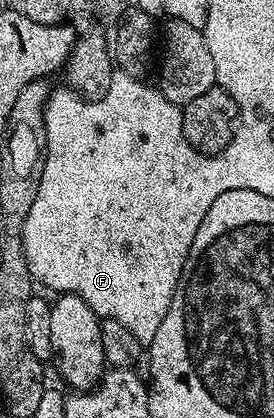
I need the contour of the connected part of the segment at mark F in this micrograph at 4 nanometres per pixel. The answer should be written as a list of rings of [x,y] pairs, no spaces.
[[[117,70],[114,71],[113,77],[109,79],[109,88],[101,93],[96,102],[86,102],[76,91],[74,91],[74,89],[68,86],[62,86],[58,92],[56,89],[56,91],[52,93],[51,99],[45,105],[45,165],[43,166],[43,174],[41,175],[41,181],[39,182],[39,190],[35,194],[35,202],[31,202],[31,214],[27,214],[27,222],[21,231],[21,241],[23,242],[23,250],[25,251],[25,257],[27,258],[29,273],[32,274],[34,281],[36,281],[40,287],[42,284],[43,287],[50,288],[50,290],[53,291],[53,294],[68,294],[70,296],[83,298],[83,302],[87,302],[87,306],[91,306],[91,310],[98,318],[101,320],[114,320],[115,322],[119,322],[119,326],[127,326],[127,330],[131,330],[131,334],[135,334],[135,338],[142,346],[148,346],[153,342],[155,330],[159,330],[159,322],[163,322],[163,318],[167,318],[167,310],[171,306],[171,298],[175,294],[177,283],[181,277],[181,271],[187,262],[187,254],[191,250],[191,242],[195,242],[195,234],[200,232],[201,223],[207,214],[207,210],[211,206],[211,202],[215,202],[215,198],[219,198],[219,194],[225,192],[221,188],[221,180],[213,180],[213,164],[221,164],[221,152],[217,152],[213,156],[202,156],[201,153],[196,152],[185,140],[185,135],[183,134],[183,122],[180,118],[173,118],[173,120],[157,120],[158,97],[155,95],[155,92],[155,97],[153,97],[152,90],[149,89],[145,83],[146,81],[144,79],[137,79],[127,75],[123,71]]]

